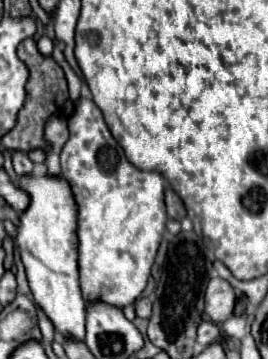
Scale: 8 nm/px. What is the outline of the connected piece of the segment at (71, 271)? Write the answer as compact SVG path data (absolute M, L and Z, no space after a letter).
M22 176L18 180L18 186L22 186L30 194L30 208L20 214L16 244L26 268L32 298L54 324L54 332L58 332L64 338L84 342L86 312L78 282L78 212L68 182L64 178L52 176Z

